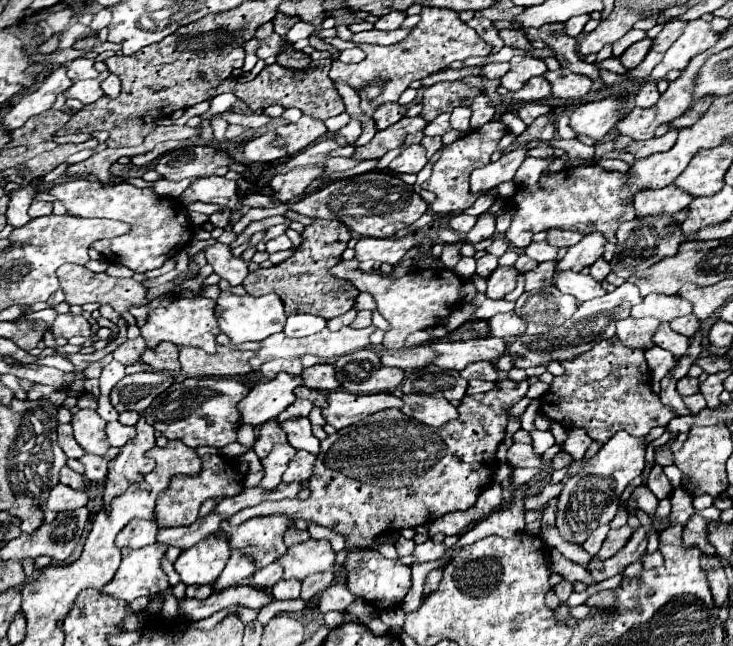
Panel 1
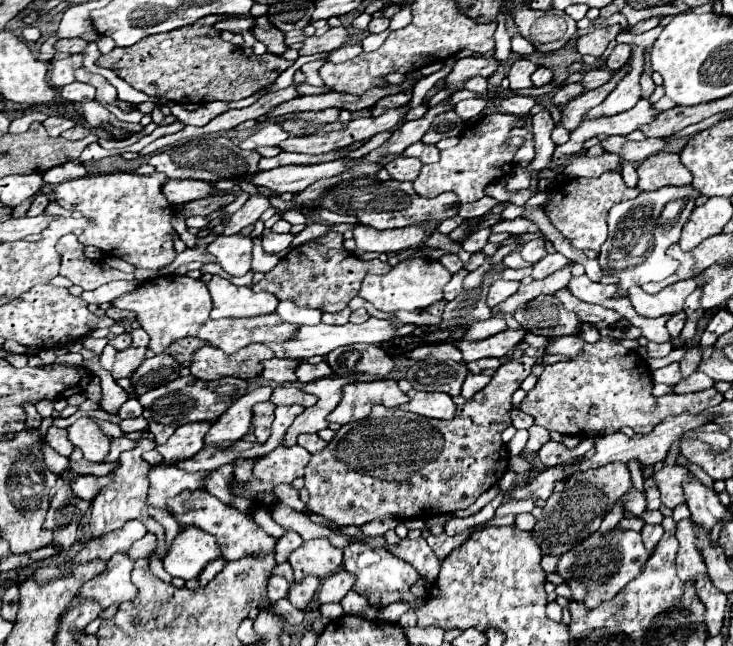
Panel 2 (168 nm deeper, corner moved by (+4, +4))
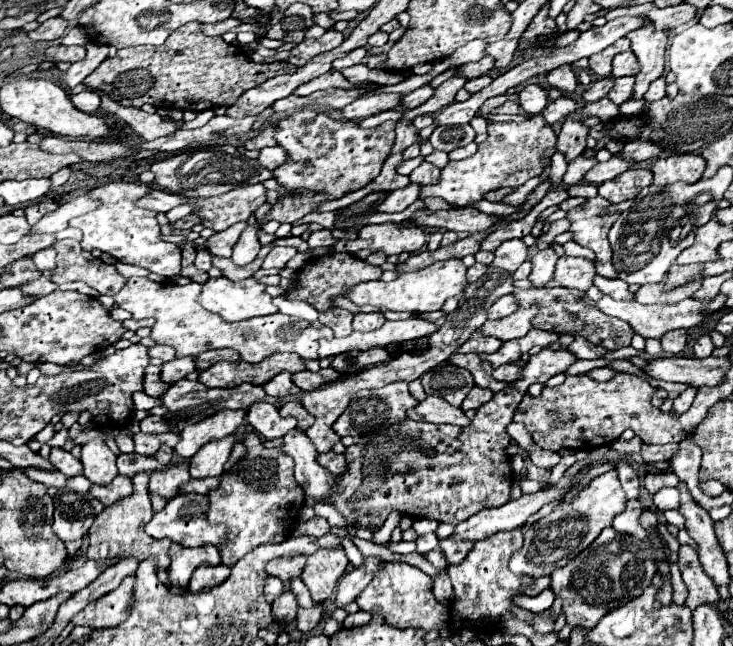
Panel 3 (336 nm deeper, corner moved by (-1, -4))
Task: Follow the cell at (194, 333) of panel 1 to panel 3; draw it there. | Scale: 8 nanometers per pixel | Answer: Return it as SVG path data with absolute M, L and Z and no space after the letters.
M128 278L122 290L114 296L116 304L128 312L132 318L156 318L152 328L152 340L158 344L172 346L178 356L198 356L200 352L214 348L232 348L240 352L242 360L256 364L276 352L296 352L304 360L318 360L318 342L322 338L332 338L332 330L320 322L306 322L300 318L286 316L282 312L270 316L248 318L240 322L224 322L220 316L204 310L196 298L202 286L190 282L178 286L172 282L152 282L148 278Z

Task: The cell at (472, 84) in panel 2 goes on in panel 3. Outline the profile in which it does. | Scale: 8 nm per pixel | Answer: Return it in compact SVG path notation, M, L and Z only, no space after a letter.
M484 74L484 76L480 76L480 78L472 78L472 80L468 80L464 88L466 88L468 92L474 94L474 92L480 92L482 88L486 88L490 82L492 82L492 78L490 78L488 74Z

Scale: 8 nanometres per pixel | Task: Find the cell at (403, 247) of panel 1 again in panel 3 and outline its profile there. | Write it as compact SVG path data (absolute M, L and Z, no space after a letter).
M396 222L384 224L366 224L358 232L360 238L372 240L374 250L380 250L388 256L402 252L418 252L426 244L426 234L420 226L400 226Z

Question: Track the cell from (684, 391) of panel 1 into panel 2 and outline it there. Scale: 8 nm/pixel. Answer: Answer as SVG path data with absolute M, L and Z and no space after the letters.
M699 348L687 350L687 354L679 362L681 364L681 378L689 378L693 372L697 372L699 362L701 362L701 350Z

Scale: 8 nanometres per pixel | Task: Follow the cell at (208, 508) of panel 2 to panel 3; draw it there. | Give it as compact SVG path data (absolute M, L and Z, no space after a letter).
M180 494L180 496L168 501L162 511L156 512L144 530L152 538L158 538L158 540L168 538L168 540L182 544L182 546L202 546L202 544L220 546L220 542L226 536L226 528L208 524L206 510L208 510L206 496L202 496L202 494Z

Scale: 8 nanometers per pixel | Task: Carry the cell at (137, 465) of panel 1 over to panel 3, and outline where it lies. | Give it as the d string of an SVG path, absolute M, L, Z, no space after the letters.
M140 472L132 478L134 482L134 494L104 508L102 514L98 514L98 518L94 520L88 536L90 536L90 548L88 548L88 556L92 558L92 550L100 550L100 548L108 548L108 554L104 560L108 558L116 558L116 560L124 560L124 558L136 558L138 562L154 556L158 562L170 562L168 558L168 548L172 542L168 540L154 540L144 532L144 526L150 522L152 518L152 506L150 506L150 496L148 496L148 474Z

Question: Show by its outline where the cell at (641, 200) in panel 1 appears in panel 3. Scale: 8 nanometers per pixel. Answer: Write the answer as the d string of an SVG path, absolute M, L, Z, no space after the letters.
M674 154L674 156L662 156L654 162L654 184L656 186L668 186L678 180L684 182L696 182L702 178L702 172L706 168L706 162L700 154Z

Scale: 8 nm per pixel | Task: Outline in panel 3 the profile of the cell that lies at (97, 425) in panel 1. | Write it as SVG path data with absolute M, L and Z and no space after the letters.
M92 440L82 446L84 476L98 486L110 484L118 476L116 454L106 446L104 440Z

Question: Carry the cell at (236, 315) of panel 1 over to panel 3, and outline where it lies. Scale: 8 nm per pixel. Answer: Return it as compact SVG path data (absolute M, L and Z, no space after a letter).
M224 276L210 278L204 284L198 302L206 310L220 314L226 322L238 322L276 312L266 286L254 278L246 278L242 282L232 282Z

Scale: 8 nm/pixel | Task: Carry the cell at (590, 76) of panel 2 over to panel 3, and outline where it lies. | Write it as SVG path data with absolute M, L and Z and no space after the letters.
M626 76L626 78L616 78L616 86L612 88L612 92L608 94L608 98L614 104L622 104L626 100L632 98L632 84L634 84L634 76Z

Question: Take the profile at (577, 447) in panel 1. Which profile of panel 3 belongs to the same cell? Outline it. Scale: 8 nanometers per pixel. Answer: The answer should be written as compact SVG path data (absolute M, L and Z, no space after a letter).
M450 538L440 540L440 548L444 550L450 564L460 564L466 558L466 554L472 550L472 546L474 546L472 542L456 542Z

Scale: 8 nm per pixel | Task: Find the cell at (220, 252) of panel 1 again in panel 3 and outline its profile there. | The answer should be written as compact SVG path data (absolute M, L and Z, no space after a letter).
M302 108L292 112L290 116L282 118L276 124L274 140L284 152L288 154L288 162L280 166L278 170L272 172L278 184L282 184L294 198L294 202L278 202L274 204L264 222L248 224L238 238L234 252L232 252L232 262L238 266L244 266L252 262L258 252L260 252L260 242L258 242L258 230L262 224L276 220L280 224L294 224L302 216L310 214L316 210L322 202L326 200L338 200L348 192L354 192L368 182L372 182L380 170L382 164L386 162L392 146L394 146L394 124L392 120L382 122L376 128L362 128L358 122L344 122L344 120L334 120L330 114L320 112L320 110L310 110Z

